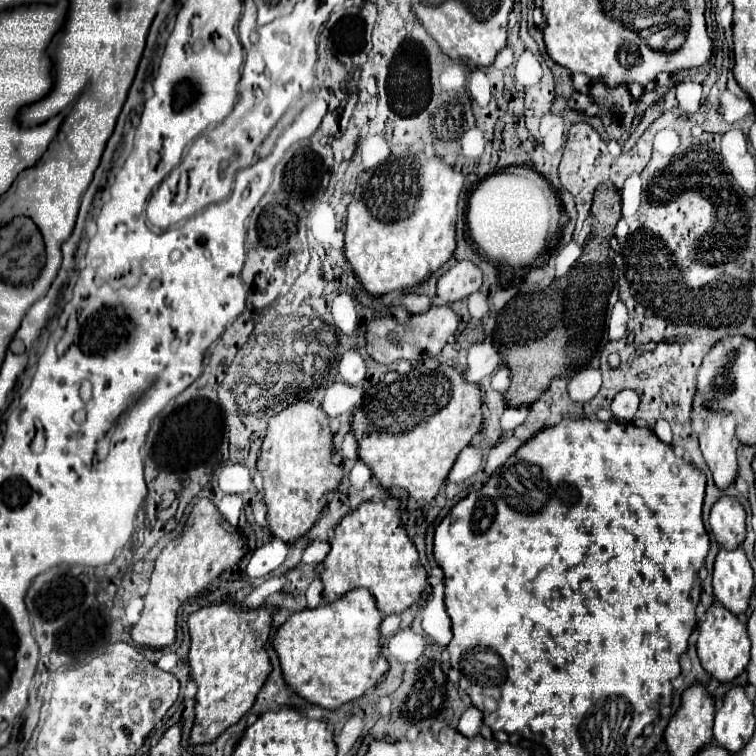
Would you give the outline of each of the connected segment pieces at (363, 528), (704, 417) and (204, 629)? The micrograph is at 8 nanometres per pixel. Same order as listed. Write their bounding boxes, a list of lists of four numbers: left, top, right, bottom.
[[321,497,427,615],[693,407,737,489],[189,601,277,745]]

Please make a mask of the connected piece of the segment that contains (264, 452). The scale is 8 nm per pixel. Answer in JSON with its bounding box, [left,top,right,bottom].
[257,401,343,543]

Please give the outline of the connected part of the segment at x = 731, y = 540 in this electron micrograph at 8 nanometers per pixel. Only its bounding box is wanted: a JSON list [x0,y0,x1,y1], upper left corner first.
[709,497,745,549]

